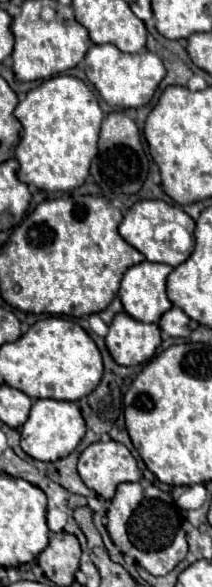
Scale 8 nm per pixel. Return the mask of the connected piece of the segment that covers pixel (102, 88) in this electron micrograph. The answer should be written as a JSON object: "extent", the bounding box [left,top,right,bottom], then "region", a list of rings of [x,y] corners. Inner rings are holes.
{"extent":[84,44,166,108],"region":[[[92,44],[84,58],[84,72],[88,80],[94,84],[94,88],[100,92],[100,96],[112,108],[146,106],[152,100],[158,84],[166,76],[166,68],[154,52],[140,50],[136,54],[126,54],[118,50],[114,44]]]}

